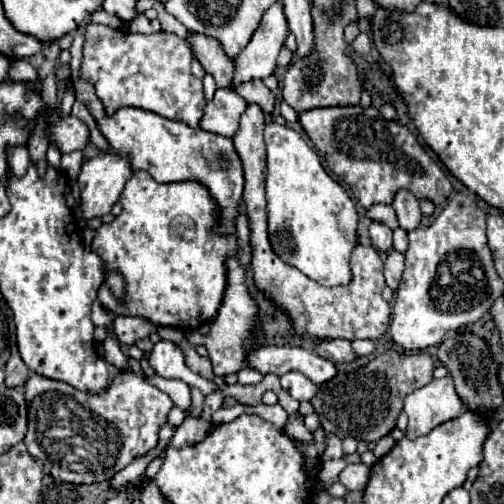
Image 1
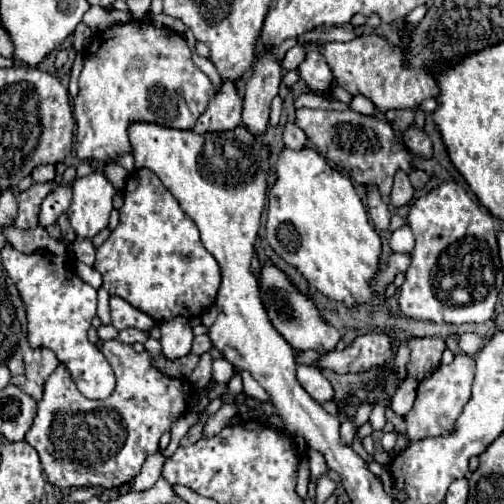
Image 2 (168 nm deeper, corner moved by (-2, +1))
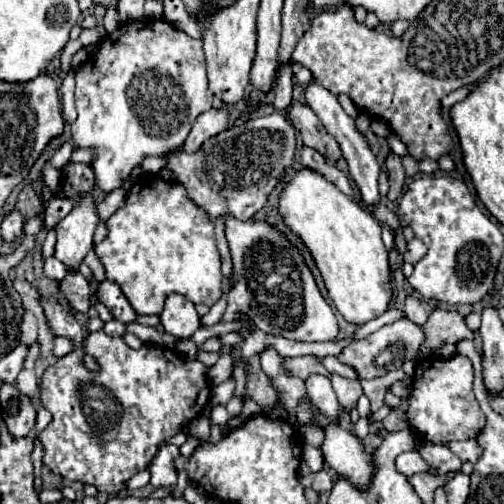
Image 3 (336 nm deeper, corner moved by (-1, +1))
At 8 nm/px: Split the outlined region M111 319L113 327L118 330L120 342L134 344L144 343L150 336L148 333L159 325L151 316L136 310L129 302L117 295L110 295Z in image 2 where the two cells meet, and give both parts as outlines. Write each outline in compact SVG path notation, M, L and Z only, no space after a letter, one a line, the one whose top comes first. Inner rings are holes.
M110 295L109 306L112 325L118 331L135 328L149 333L153 327L159 325L151 316L136 310L129 302L117 295Z
M127 328L126 330L121 330L118 332L117 336L120 342L125 342L127 344L134 344L134 342L144 343L150 336L148 333L142 332L142 330L137 330L135 328Z

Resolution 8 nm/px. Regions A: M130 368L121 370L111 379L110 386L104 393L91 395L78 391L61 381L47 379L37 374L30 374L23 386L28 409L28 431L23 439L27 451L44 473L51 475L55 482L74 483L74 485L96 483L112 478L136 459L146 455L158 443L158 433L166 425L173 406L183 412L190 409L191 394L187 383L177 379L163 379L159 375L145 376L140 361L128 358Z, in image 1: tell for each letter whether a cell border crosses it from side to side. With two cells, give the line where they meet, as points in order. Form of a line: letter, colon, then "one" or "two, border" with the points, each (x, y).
A: two, border (147, 377), (147, 381), (164, 392), (174, 405)

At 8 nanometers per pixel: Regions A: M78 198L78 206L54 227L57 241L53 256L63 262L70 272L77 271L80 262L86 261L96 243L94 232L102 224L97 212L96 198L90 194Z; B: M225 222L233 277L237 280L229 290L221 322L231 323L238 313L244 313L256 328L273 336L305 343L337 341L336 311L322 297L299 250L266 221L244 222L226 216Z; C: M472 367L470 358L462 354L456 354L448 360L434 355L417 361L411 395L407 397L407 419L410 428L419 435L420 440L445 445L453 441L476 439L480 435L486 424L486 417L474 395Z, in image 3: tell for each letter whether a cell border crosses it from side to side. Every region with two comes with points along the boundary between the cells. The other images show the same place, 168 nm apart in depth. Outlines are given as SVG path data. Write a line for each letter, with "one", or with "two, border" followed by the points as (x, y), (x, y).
A: one
B: one
C: one

